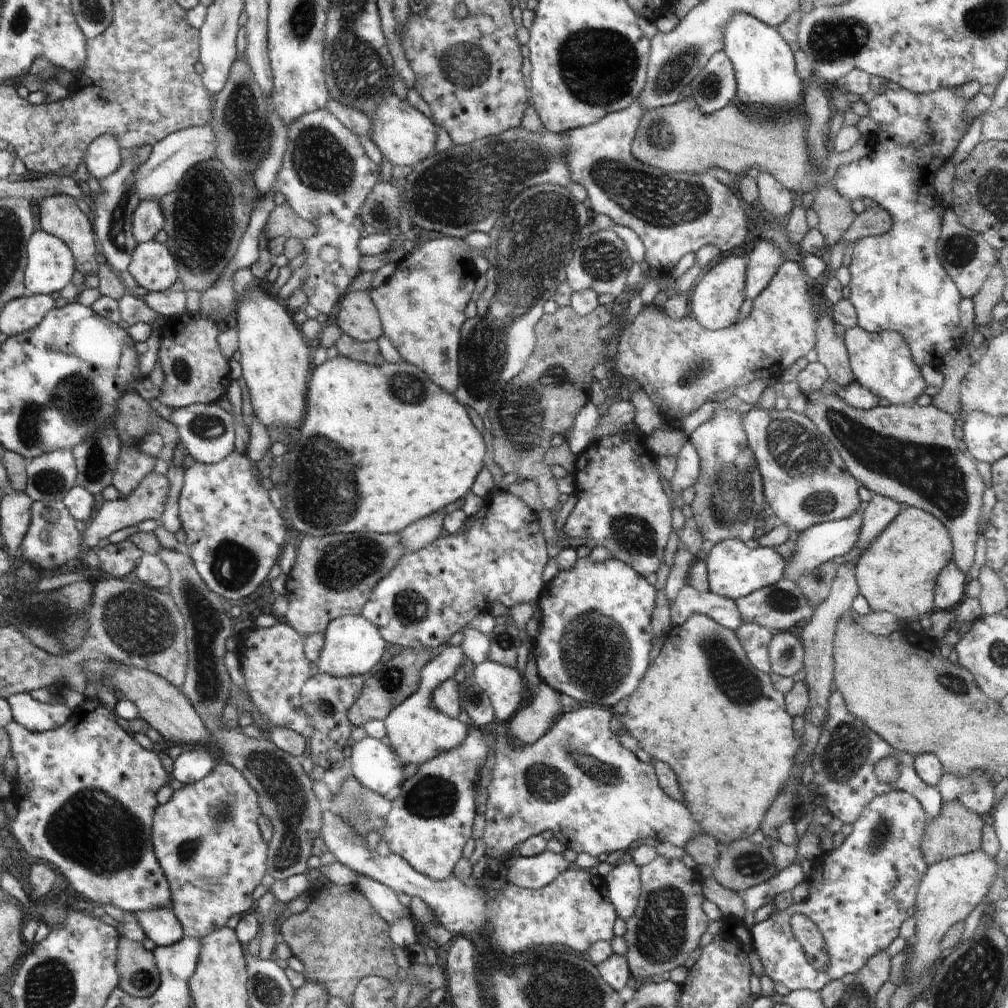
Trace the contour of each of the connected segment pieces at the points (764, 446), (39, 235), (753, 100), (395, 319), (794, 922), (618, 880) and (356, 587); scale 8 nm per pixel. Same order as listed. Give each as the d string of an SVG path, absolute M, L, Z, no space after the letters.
M752 409L743 413L748 448L755 452L763 473L769 513L776 514L791 530L807 531L815 524L850 518L861 500L859 481L848 472L843 457L819 427L792 409Z
M38 231L29 243L27 286L34 295L50 295L63 290L74 280L77 260L71 245L63 238Z
M734 14L724 26L722 32L724 38L723 51L734 64L736 72L737 94L742 104L760 104L760 106L772 106L776 104L778 108L798 108L803 111L804 99L807 96L806 88L802 88L802 82L796 78L796 68L794 68L794 56L784 38L774 30L771 25L764 24L764 21L758 20L755 16L746 16L746 14Z
M442 236L417 243L414 252L398 261L392 276L370 295L382 318L383 335L401 358L416 364L440 388L454 394L459 384L464 384L459 358L464 352L463 324L468 324L468 304L472 304L476 282L474 260L484 252L472 248L465 238Z
M803 914L795 915L791 919L791 925L795 936L806 949L811 963L817 969L826 970L830 966L830 958L828 958L826 944L818 926Z
M634 862L614 865L606 878L608 896L616 914L626 921L635 914L642 896L641 869Z
M358 532L358 534L332 534L332 536L305 536L297 550L296 562L287 575L285 596L289 602L284 621L305 635L324 634L332 620L344 615L360 615L378 584L391 574L396 563L409 551L404 548L399 533L380 534Z

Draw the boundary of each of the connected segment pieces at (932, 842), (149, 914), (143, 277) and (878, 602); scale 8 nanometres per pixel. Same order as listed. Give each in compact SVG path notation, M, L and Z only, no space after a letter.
M948 802L943 804L943 810L932 822L928 822L920 850L924 856L924 862L928 866L941 860L954 858L956 855L965 855L981 848L981 836L986 826L987 818L983 818L976 812L970 812L960 802Z
M152 908L134 912L136 918L157 946L174 946L185 937L183 921L173 908Z
M156 240L139 244L130 272L149 292L166 292L181 279L179 261L167 243Z
M904 508L860 555L855 568L859 593L874 612L889 612L909 621L920 619L934 611L937 576L953 558L954 541L947 525L932 513L924 512L924 509Z

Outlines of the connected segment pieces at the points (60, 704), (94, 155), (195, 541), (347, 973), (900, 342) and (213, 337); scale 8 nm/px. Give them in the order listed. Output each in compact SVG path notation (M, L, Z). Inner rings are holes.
M18 692L8 698L15 720L32 732L50 732L70 722L74 711L64 700L40 702L30 692Z
M101 136L88 149L87 168L98 180L106 180L124 166L123 153L120 141L115 136Z
M235 449L232 456L220 464L192 462L190 468L185 467L185 482L179 498L180 517L187 533L184 548L195 560L206 584L231 604L250 596L266 580L286 540L286 522L270 502L268 490L254 476L252 463L247 454L238 454Z
M332 884L330 888L322 888L318 892L318 898L312 901L303 913L288 916L279 932L283 933L284 943L290 947L291 953L304 964L304 978L322 984L324 990L328 990L330 999L340 998L350 1005L355 988L367 976L374 975L383 977L384 980L392 980L393 983L398 982L395 944L389 928L387 921L376 912L371 902L354 884Z
M856 325L846 330L844 340L848 344L855 380L874 393L874 396L884 398L891 405L906 406L912 404L926 390L926 382L912 356L910 345L899 332L869 333Z
M186 313L162 326L162 348L158 354L164 385L157 400L162 406L178 410L195 404L214 404L222 400L232 386L232 366L220 344L219 321L198 313Z

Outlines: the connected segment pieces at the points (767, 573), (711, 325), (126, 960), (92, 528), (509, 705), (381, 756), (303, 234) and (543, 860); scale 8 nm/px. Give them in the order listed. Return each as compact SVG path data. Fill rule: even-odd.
M728 539L723 543L715 544L705 559L709 590L730 600L742 599L751 592L778 583L784 576L784 568L786 568L784 559L778 554L778 550L774 552L772 547L761 546L750 549L738 539Z
M730 255L722 262L712 266L702 280L696 284L689 297L689 314L704 326L704 328L715 330L725 329L736 324L740 320L738 310L744 302L744 272L746 272L746 258Z
M124 936L119 942L120 988L134 997L151 997L163 983L160 962L155 952L140 940Z
M152 472L140 488L135 490L127 499L118 499L116 501L105 501L96 511L96 517L89 523L87 531L84 533L84 543L88 550L97 547L105 540L110 539L115 533L119 533L125 528L132 528L137 524L142 524L144 520L156 520L162 523L164 510L170 496L172 483L167 474L157 474Z
M486 659L474 668L474 682L483 688L495 709L495 723L506 724L522 702L524 682L508 665Z
M374 737L350 743L348 754L351 760L352 776L384 796L392 788L402 787L402 766L396 753Z
M288 204L275 205L266 224L267 240L286 236L286 238L299 238L304 241L317 233L316 225L296 216L296 212Z
M544 851L534 857L513 854L507 863L507 882L526 889L539 889L548 886L558 874L568 870L572 865L563 854Z

